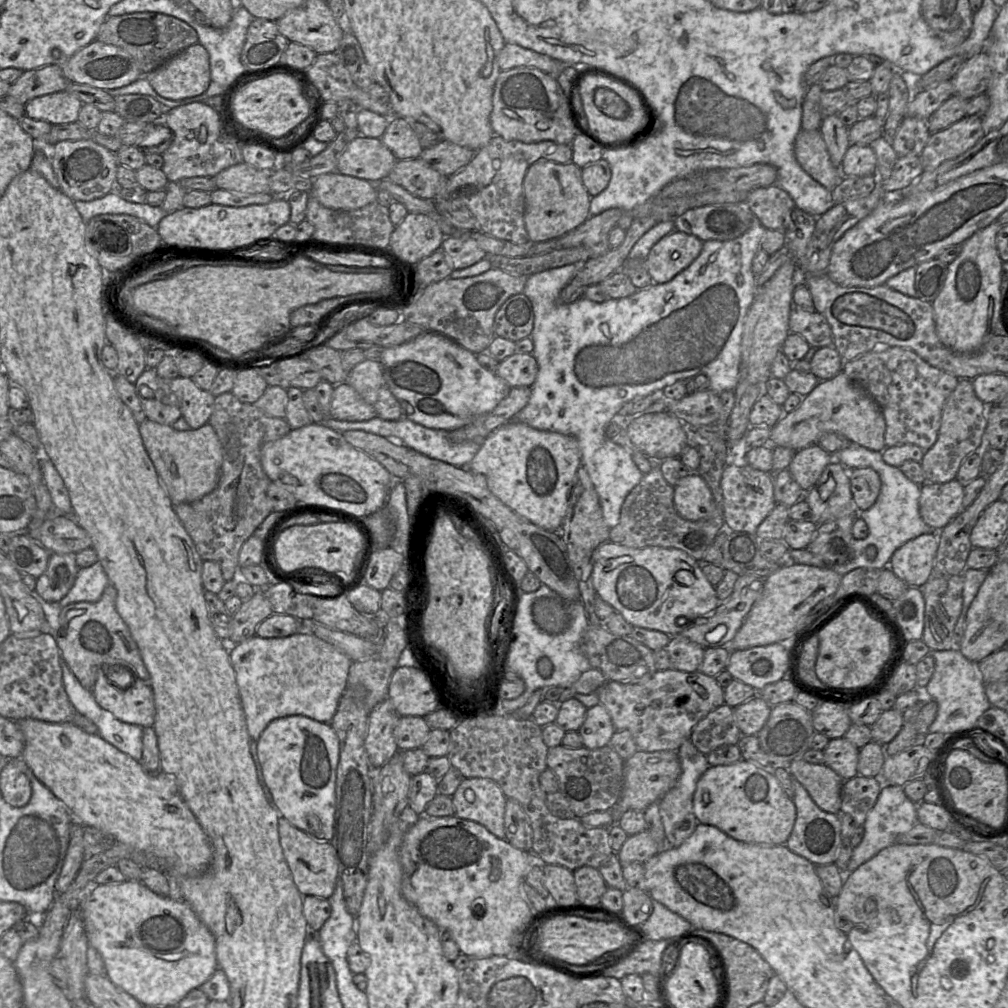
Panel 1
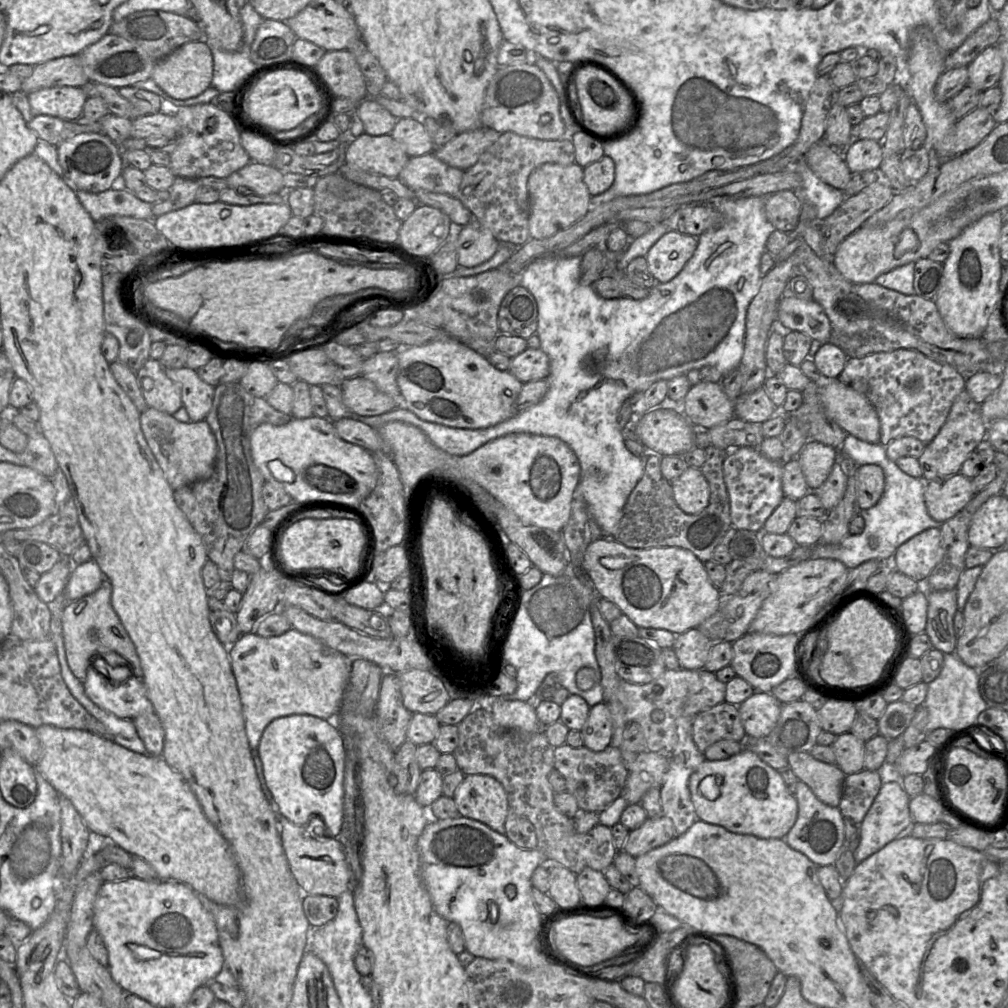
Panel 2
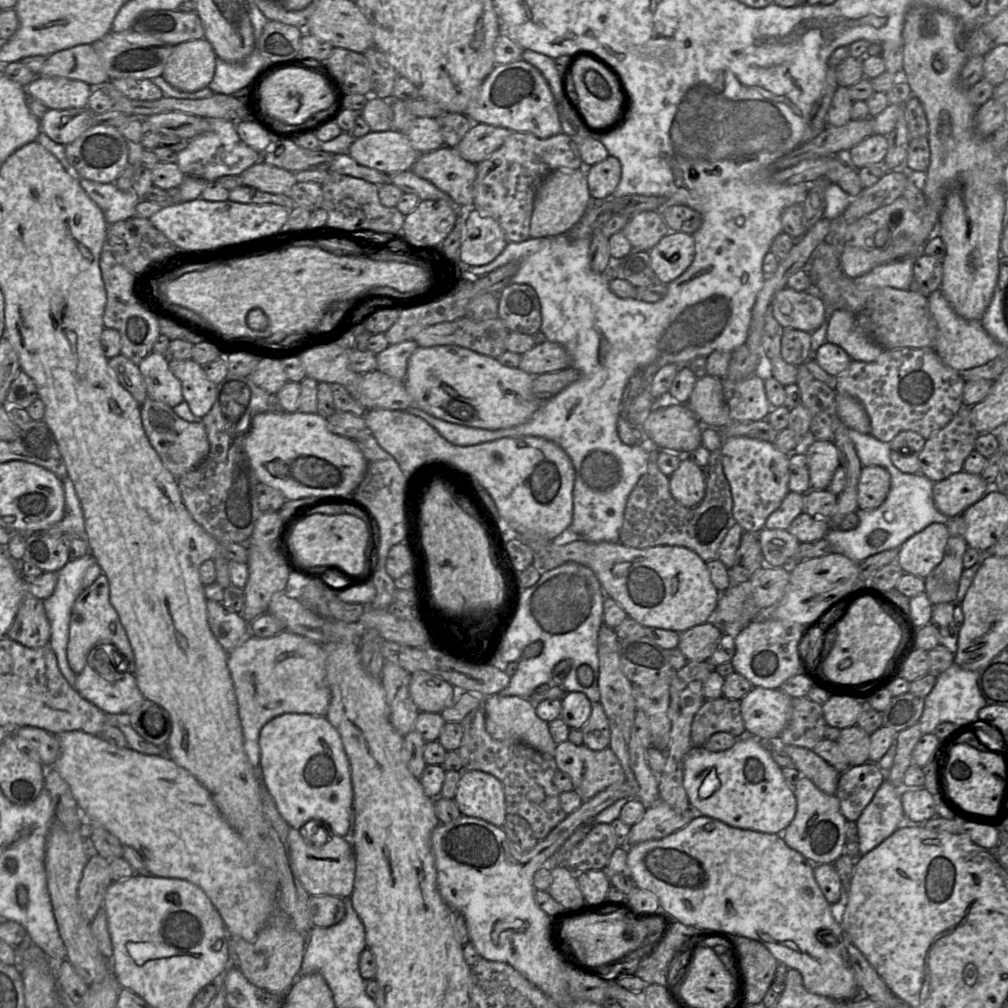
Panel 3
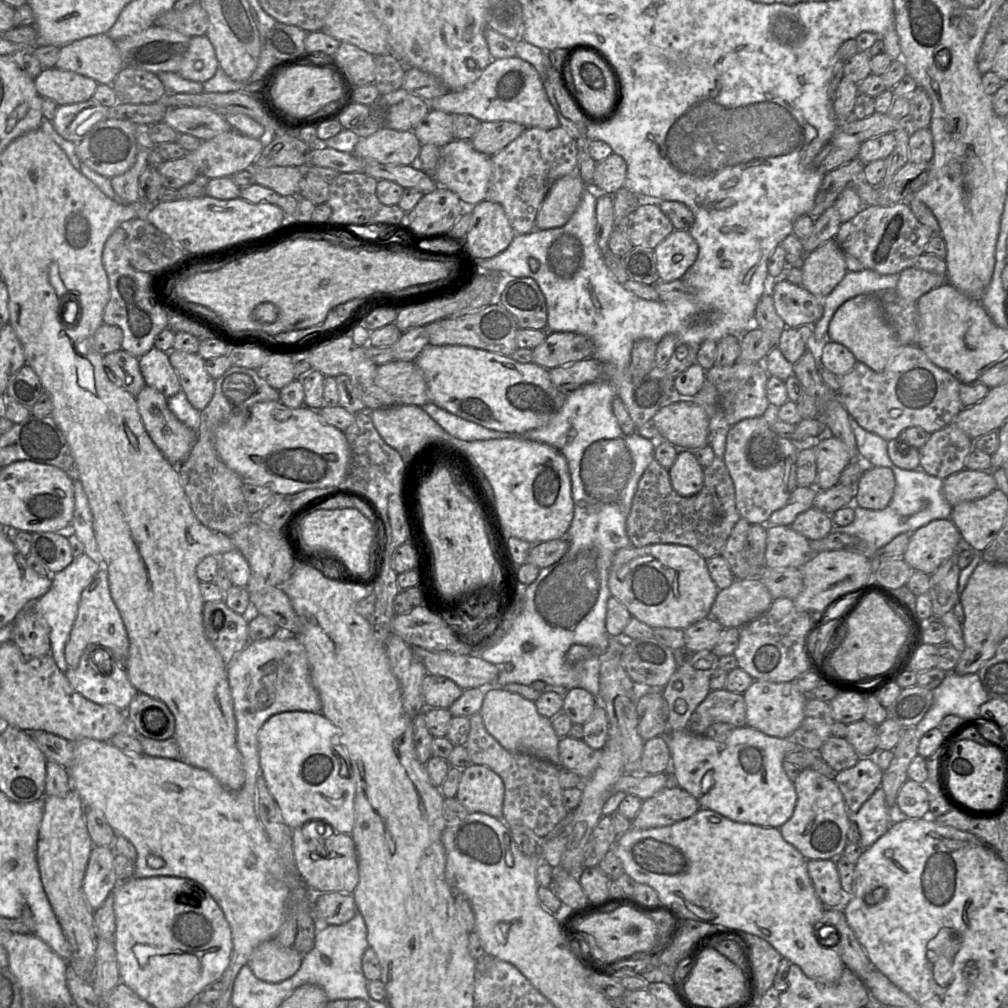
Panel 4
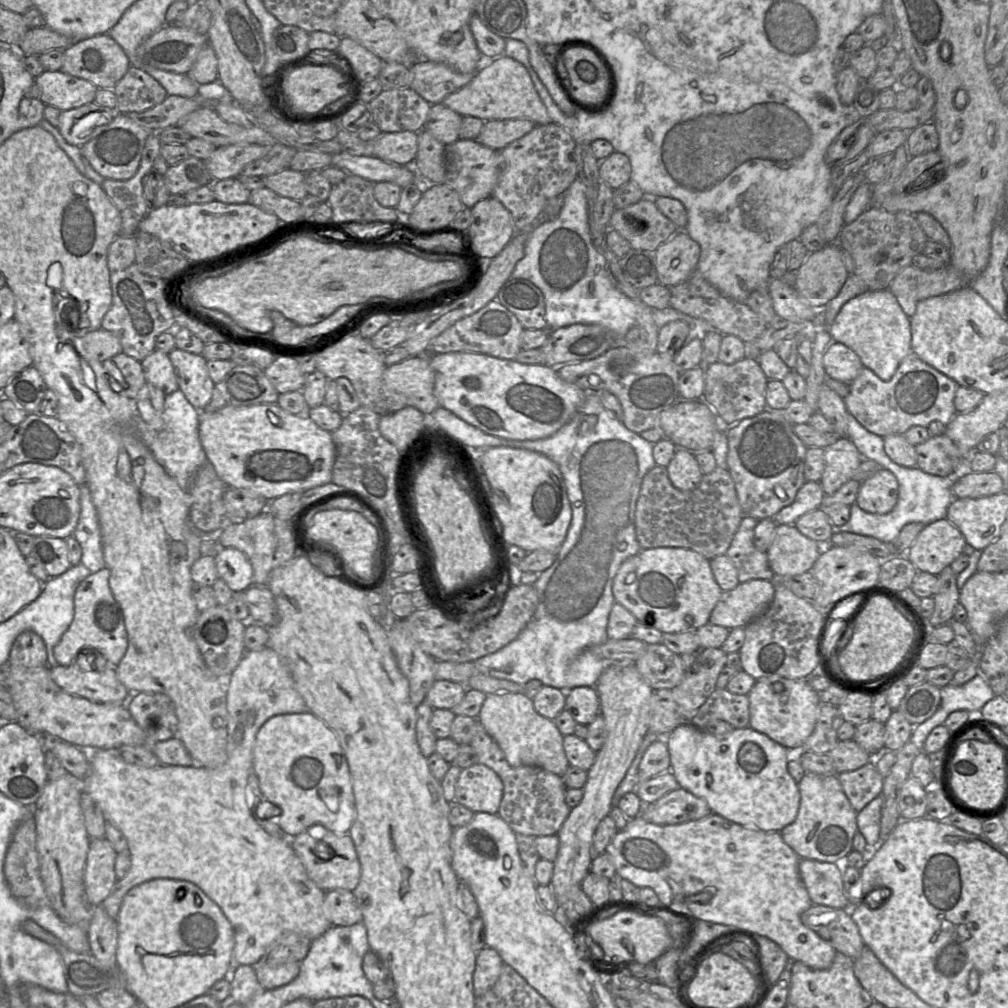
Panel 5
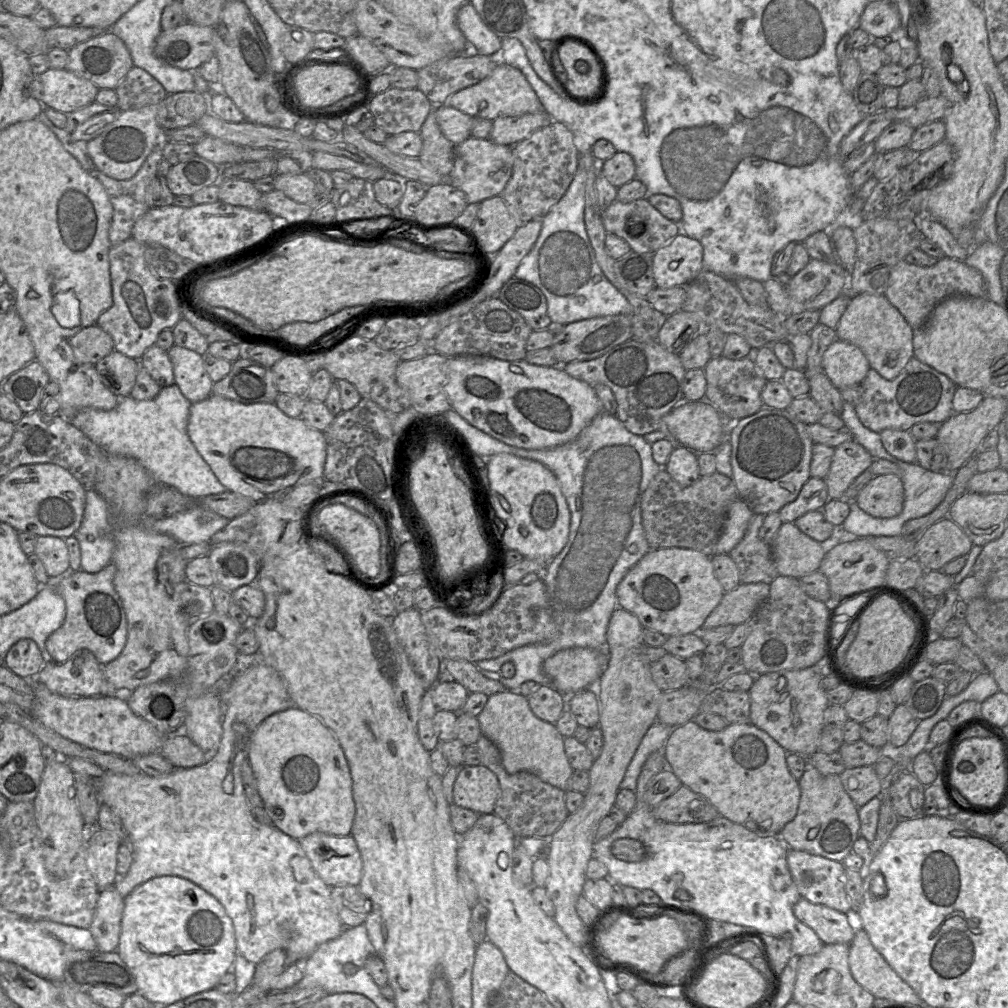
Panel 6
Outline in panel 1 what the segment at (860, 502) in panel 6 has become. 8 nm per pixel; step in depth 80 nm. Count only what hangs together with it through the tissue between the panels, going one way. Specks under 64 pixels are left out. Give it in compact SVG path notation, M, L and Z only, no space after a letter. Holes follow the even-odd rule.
M872 468L849 470L851 493L858 512L869 509L877 500L881 489L879 474Z

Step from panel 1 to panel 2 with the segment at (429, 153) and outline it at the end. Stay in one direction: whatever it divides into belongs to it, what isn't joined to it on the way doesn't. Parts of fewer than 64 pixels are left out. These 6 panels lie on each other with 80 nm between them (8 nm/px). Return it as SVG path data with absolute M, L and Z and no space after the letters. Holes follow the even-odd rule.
M480 127L475 130L458 133L453 139L433 153L444 163L467 170L476 164L481 154L495 143L501 133L487 127Z

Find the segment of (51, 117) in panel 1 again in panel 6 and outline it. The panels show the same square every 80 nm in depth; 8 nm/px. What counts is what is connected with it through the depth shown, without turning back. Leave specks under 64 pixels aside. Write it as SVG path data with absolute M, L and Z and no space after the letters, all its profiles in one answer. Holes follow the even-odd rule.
M49 68L36 75L26 96L37 99L45 108L68 114L95 102L98 91L93 82L67 69Z

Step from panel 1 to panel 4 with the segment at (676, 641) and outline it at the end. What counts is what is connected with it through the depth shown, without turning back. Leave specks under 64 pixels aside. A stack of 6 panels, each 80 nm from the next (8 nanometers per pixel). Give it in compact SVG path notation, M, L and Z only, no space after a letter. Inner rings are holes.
M712 618L703 619L684 630L685 648L693 653L712 651L721 639L724 628Z

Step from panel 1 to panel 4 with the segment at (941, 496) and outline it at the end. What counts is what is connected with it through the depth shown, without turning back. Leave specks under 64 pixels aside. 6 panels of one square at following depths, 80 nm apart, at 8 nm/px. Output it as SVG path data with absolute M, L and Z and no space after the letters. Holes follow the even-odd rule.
M965 468L944 479L942 489L945 500L954 507L962 502L983 498L997 487L992 471Z

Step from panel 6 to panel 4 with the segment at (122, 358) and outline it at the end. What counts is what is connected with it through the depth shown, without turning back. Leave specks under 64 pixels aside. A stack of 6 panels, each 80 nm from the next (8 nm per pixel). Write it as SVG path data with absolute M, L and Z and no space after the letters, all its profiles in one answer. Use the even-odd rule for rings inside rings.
M123 349L104 355L104 366L109 376L135 397L146 385L139 358Z

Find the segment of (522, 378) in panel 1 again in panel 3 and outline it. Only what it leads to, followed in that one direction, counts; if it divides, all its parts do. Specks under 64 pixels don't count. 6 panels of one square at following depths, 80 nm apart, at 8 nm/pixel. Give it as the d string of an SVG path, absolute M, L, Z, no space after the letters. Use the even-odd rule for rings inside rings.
M545 341L521 354L518 368L532 376L537 376L562 370L571 365L570 356L560 344Z

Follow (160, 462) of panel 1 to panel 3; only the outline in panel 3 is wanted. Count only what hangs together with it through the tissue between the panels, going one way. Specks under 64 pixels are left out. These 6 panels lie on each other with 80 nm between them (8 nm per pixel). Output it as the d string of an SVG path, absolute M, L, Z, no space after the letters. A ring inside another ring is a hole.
M148 397L140 408L141 420L146 435L160 456L164 466L180 477L200 464L208 455L210 444L205 425L201 420L189 422L179 417L173 408L164 402Z

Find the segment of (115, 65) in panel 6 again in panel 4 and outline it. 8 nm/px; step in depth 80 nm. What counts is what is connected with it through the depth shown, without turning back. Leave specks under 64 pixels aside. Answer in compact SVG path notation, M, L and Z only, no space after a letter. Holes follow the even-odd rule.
M99 34L61 46L55 68L111 85L123 65L116 43Z

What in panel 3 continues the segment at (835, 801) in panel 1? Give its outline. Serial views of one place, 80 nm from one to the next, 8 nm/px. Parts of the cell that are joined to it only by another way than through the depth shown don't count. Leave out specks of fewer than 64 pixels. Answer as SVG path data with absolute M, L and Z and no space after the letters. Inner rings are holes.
M784 745L782 750L792 758L803 777L810 779L822 792L836 795L840 773L833 766L808 748Z

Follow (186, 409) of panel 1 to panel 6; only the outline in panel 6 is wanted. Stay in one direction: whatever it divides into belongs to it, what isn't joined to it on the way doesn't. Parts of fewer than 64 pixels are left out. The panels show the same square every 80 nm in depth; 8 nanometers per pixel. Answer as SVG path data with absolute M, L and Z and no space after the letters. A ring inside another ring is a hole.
M177 344L168 350L168 355L173 364L174 381L191 403L213 393L214 382L205 369L203 355Z

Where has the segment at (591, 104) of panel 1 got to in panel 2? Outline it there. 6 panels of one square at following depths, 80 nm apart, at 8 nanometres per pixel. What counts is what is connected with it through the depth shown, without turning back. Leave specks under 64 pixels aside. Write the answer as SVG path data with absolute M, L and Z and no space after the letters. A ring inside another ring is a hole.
M594 67L582 69L576 78L576 91L584 122L594 132L609 137L634 125L638 111L631 94L602 70Z

